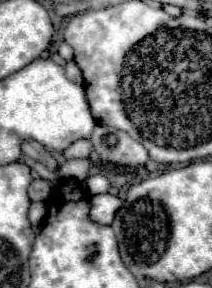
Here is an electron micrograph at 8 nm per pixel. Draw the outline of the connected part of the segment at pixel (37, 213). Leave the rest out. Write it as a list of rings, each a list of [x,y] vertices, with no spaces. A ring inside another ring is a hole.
[[[32,203],[32,205],[30,205],[30,211],[28,211],[28,221],[30,221],[30,225],[32,225],[34,229],[38,229],[40,223],[44,221],[44,217],[46,217],[46,205],[44,205],[44,203]]]

